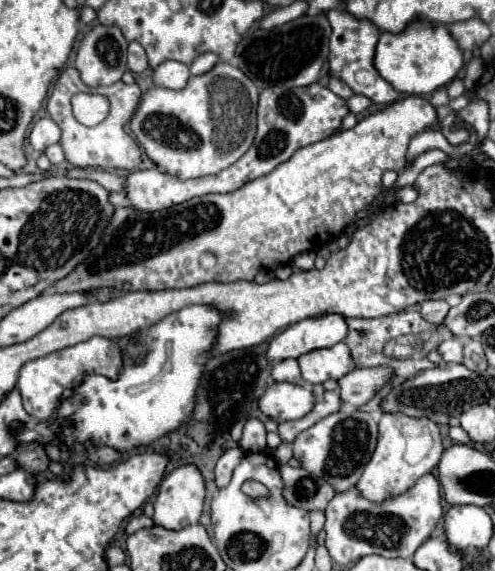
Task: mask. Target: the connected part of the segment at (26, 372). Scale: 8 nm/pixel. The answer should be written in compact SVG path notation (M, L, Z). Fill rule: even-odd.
M91 338L87 342L75 344L75 346L69 346L65 350L59 350L59 352L53 352L49 356L27 362L21 368L17 388L21 392L23 406L25 406L29 416L33 416L37 420L53 420L57 414L57 406L61 402L61 394L67 388L75 390L83 382L83 378L87 374L93 374L93 372L103 374L111 380L117 380L121 368L123 368L123 360L121 360L119 346L107 338Z

